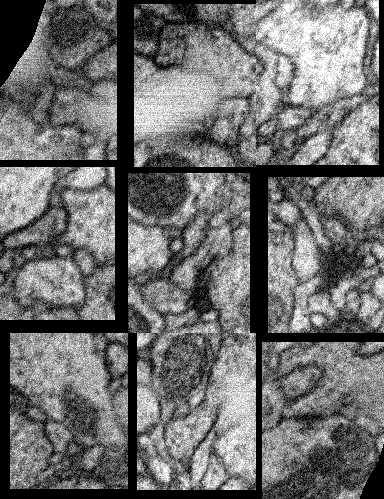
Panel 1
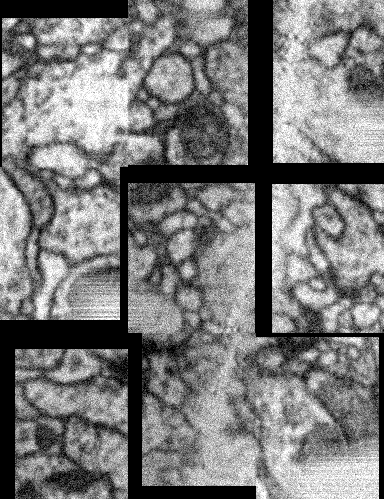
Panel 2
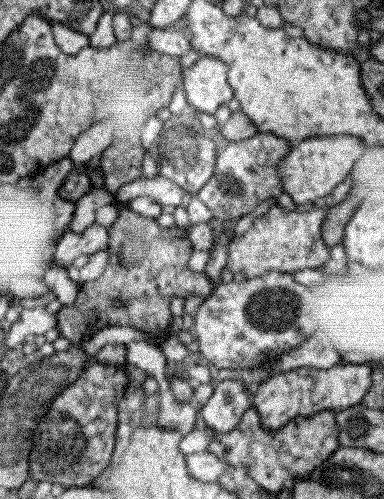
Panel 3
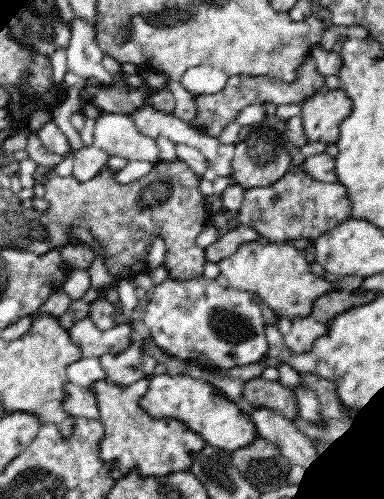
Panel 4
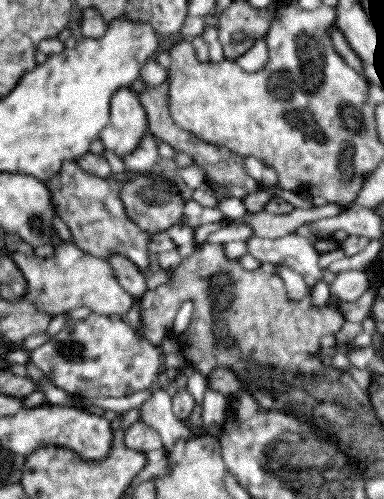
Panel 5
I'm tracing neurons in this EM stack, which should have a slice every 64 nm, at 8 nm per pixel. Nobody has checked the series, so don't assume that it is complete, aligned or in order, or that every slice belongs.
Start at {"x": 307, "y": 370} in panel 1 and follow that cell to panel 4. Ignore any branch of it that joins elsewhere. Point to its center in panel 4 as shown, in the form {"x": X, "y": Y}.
{"x": 163, "y": 102}

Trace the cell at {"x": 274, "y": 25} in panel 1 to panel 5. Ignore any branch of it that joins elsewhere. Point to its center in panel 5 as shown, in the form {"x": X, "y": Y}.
{"x": 195, "y": 490}

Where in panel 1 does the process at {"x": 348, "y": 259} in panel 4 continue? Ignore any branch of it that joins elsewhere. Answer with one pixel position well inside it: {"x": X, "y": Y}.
{"x": 58, "y": 281}

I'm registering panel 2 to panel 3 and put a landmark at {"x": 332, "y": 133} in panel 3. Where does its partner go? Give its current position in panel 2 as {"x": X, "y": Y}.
{"x": 49, "y": 139}

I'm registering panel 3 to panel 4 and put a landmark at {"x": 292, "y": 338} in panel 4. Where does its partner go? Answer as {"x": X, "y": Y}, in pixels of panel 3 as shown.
{"x": 332, "y": 275}

